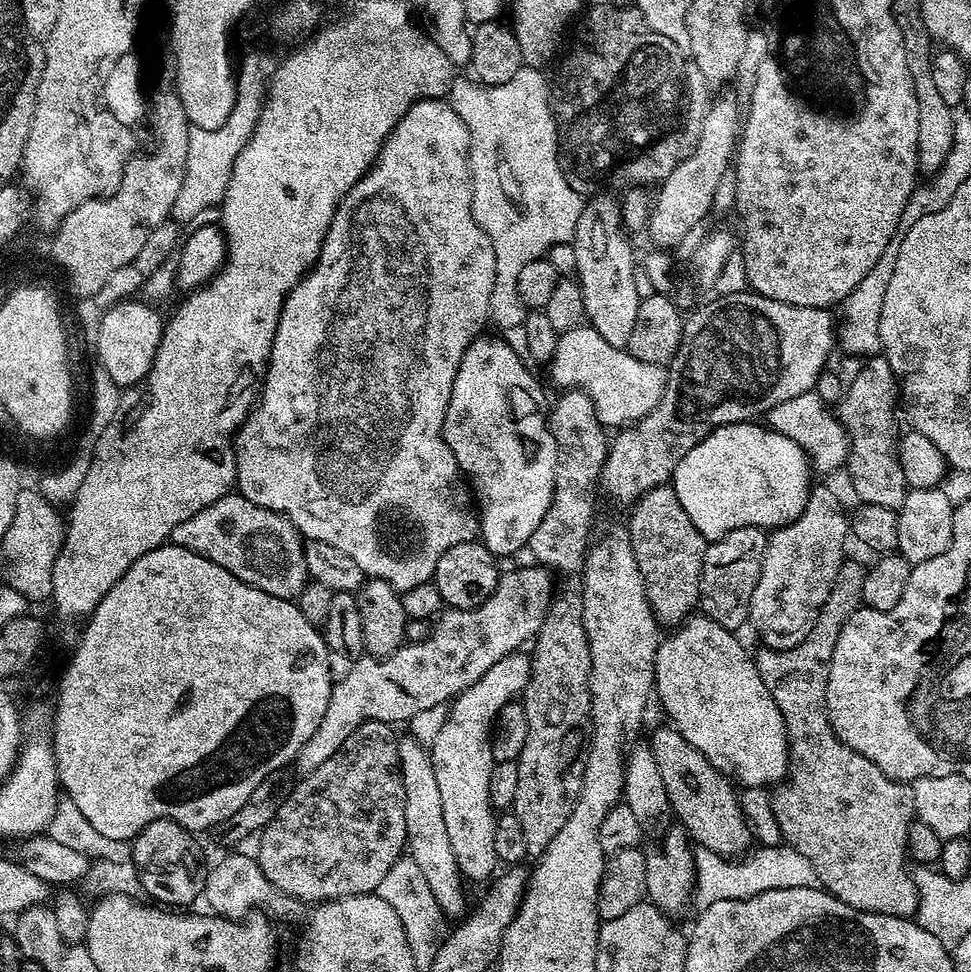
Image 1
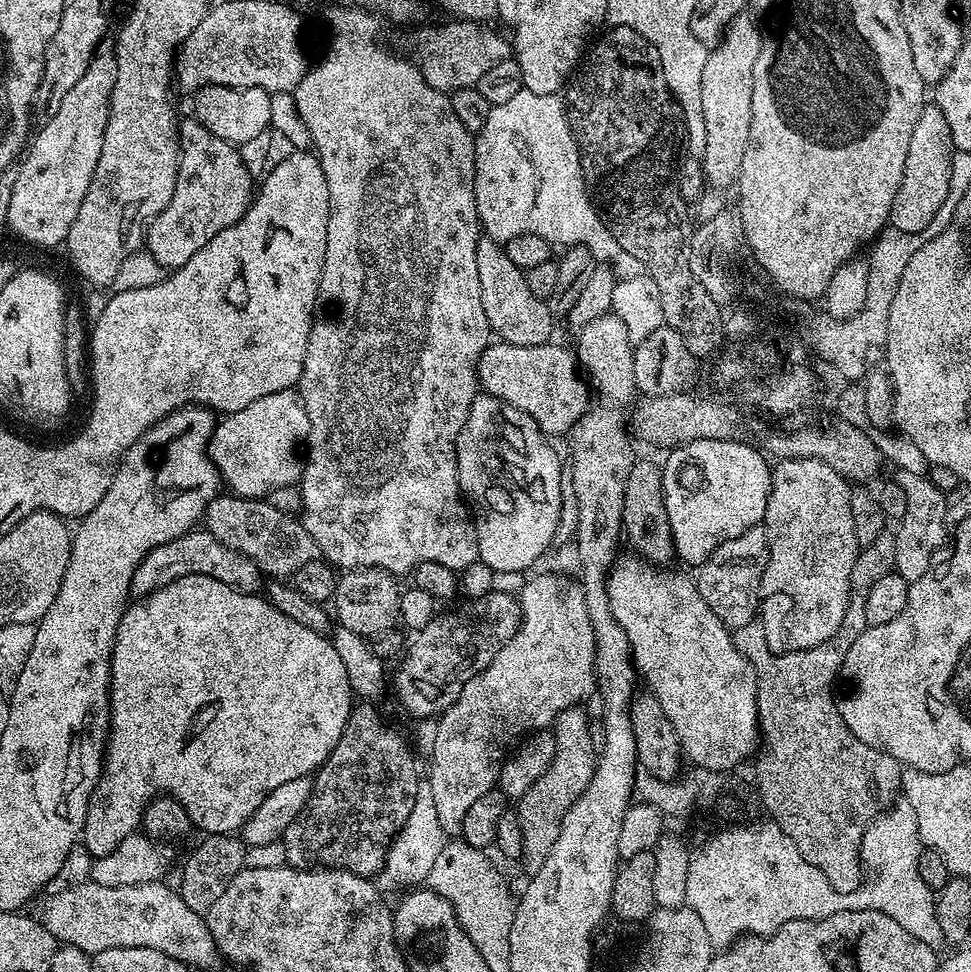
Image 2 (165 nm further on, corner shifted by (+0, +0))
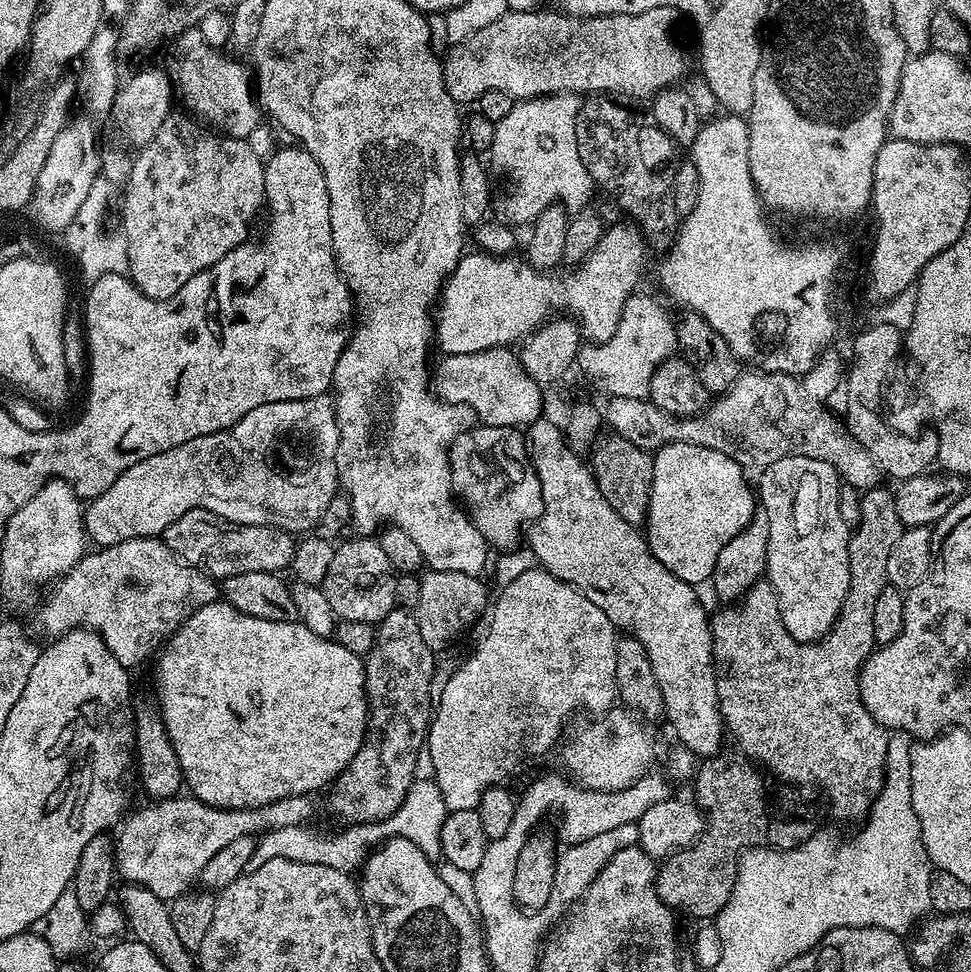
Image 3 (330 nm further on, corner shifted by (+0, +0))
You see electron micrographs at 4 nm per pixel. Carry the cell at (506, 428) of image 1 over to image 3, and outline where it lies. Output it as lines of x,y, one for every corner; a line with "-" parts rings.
473,426
458,434
452,443
450,470
455,495
493,549
515,549
520,535
544,512
542,486
532,469
525,437
517,429

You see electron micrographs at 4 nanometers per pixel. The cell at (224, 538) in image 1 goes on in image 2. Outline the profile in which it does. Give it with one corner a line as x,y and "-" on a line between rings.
193,530
150,550
150,554
146,554
146,558
142,558
142,562
134,570
131,595
136,598
147,595
156,588
161,588
163,584
167,584
170,578
189,576
191,572
214,578
226,586
238,589
239,592
256,594
261,591
260,567
249,556
226,546
218,538
214,538
212,532

